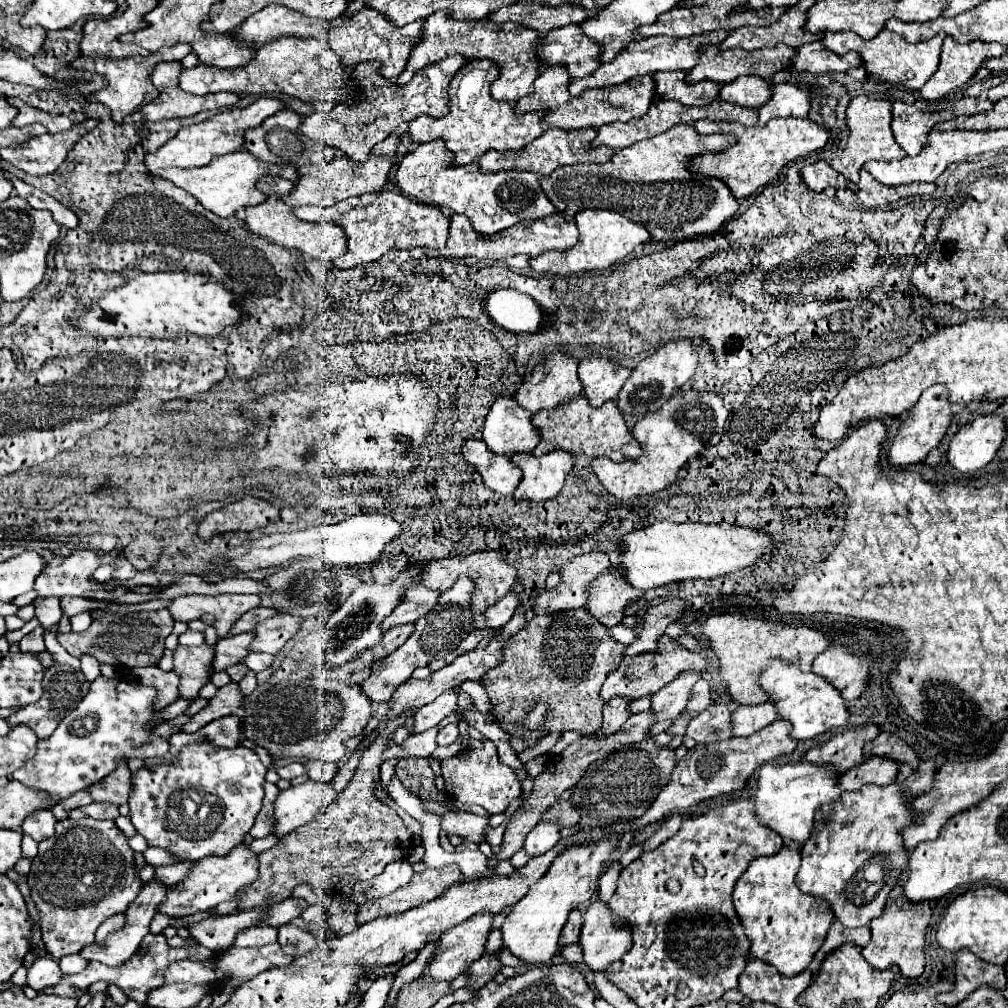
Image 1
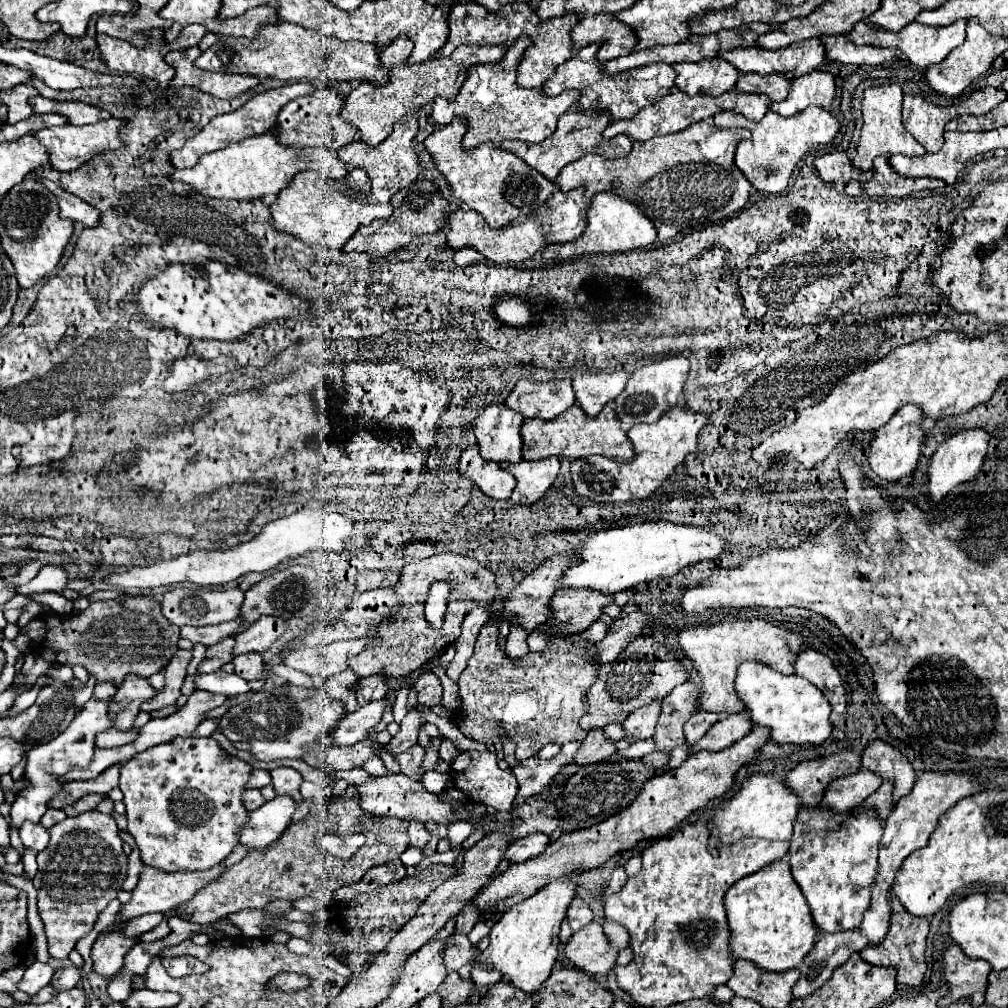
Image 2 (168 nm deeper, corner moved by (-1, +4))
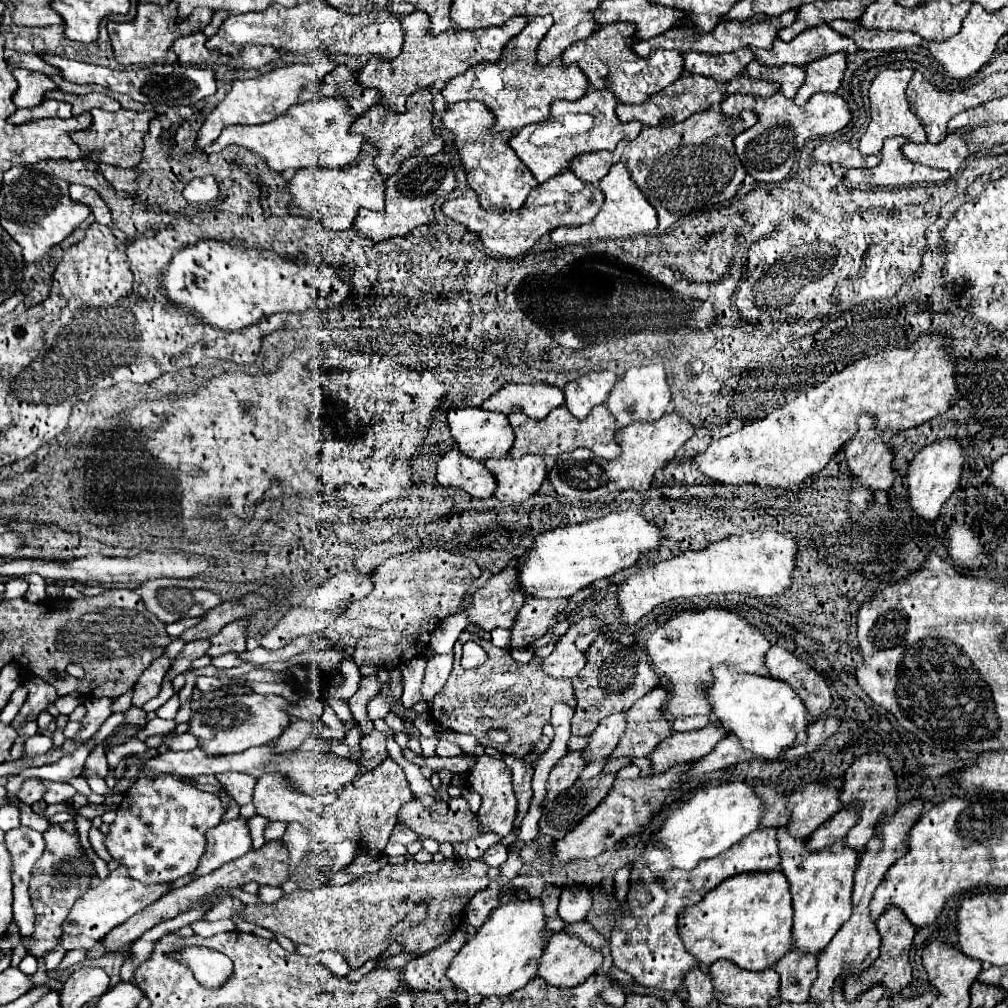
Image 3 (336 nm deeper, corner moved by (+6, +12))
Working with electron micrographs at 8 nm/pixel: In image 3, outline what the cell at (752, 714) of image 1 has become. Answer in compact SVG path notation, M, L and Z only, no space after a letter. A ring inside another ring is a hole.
M707 726L703 730L695 730L695 732L675 732L669 738L665 738L647 758L651 760L651 770L649 774L663 774L673 766L679 764L689 764L689 762L697 762L703 756L707 756L715 744L725 738L727 734L721 734L721 730L717 730L717 726Z

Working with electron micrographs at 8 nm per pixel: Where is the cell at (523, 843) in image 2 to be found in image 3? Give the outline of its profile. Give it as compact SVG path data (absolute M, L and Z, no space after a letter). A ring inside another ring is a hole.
M493 844L493 846L481 856L481 860L483 860L485 864L489 864L491 868L499 868L499 866L507 860L507 850L505 850L503 844Z

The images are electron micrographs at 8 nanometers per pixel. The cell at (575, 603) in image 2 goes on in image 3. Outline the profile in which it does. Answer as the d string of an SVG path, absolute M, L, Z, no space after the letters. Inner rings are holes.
M525 598L525 604L521 606L511 626L509 648L529 646L541 636L545 636L545 632L549 632L557 624L555 614L563 612L565 606L567 598L555 598L555 600Z

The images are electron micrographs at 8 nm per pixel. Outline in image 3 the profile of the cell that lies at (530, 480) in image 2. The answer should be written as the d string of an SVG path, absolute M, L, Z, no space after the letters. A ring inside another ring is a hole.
M527 454L519 460L485 460L483 464L497 480L493 496L507 504L525 502L539 490L541 482L545 480L545 462L537 454Z

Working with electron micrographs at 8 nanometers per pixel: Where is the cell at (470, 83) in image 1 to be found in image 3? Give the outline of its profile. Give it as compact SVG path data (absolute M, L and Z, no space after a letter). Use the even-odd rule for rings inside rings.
M551 16L533 18L513 40L503 48L501 60L497 64L481 64L469 68L465 74L455 76L443 88L447 104L459 100L479 100L491 108L495 114L493 132L515 132L535 122L543 122L549 116L551 102L557 98L579 100L589 90L589 80L577 64L537 64L537 46L547 30L553 26Z

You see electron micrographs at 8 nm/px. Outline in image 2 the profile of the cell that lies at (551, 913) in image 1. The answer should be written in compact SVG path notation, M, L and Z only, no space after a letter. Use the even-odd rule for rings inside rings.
M576 872L566 874L548 886L540 888L534 896L526 898L524 902L508 908L502 918L490 930L490 946L480 952L476 962L490 964L494 970L502 972L502 978L514 982L520 990L532 992L550 976L556 958L558 958L558 932L560 924L566 918L568 906L576 896Z

